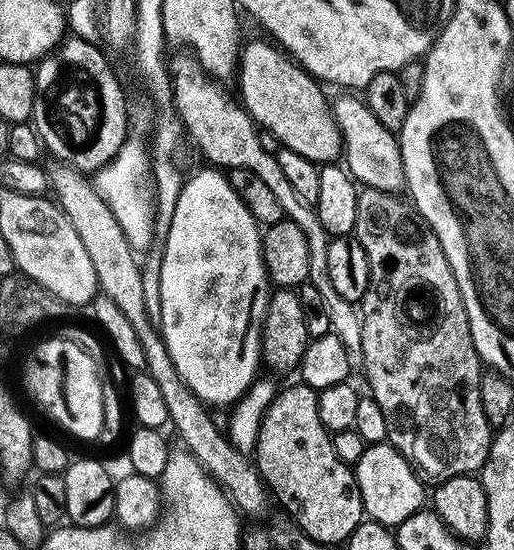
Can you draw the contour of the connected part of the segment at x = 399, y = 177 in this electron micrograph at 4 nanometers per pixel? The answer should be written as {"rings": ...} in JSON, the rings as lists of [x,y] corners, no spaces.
{"rings":[[[343,92],[339,99],[334,99],[333,113],[335,122],[343,137],[342,157],[345,159],[347,171],[356,183],[374,190],[390,190],[399,192],[406,187],[403,161],[399,151],[399,139],[373,112],[369,112],[366,101],[362,97],[354,98],[354,93]]]}

